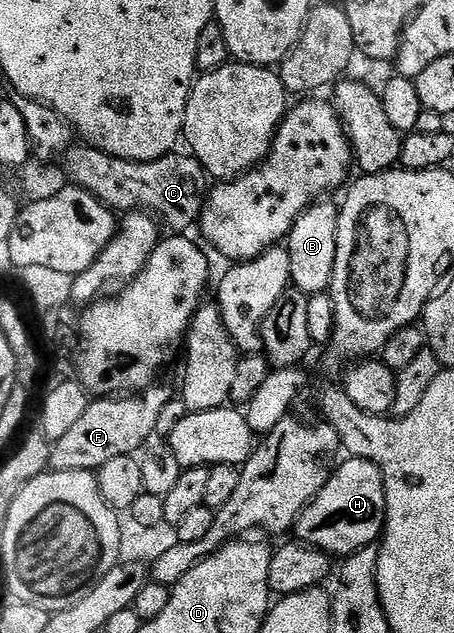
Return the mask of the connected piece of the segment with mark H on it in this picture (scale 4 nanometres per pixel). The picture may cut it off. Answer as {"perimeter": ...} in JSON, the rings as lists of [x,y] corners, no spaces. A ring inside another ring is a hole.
{"perimeter":[[[348,457],[346,461],[333,470],[321,492],[317,492],[314,500],[299,513],[293,527],[298,541],[339,560],[361,548],[376,545],[387,518],[385,480],[381,476],[381,468],[364,458]]]}

